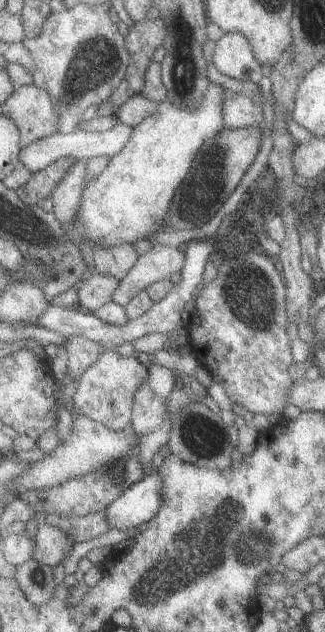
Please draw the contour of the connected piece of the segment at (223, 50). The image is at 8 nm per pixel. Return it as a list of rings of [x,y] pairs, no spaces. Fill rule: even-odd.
[[[238,32],[225,33],[223,38],[216,40],[212,62],[221,74],[243,82],[259,84],[263,76],[250,43]]]

